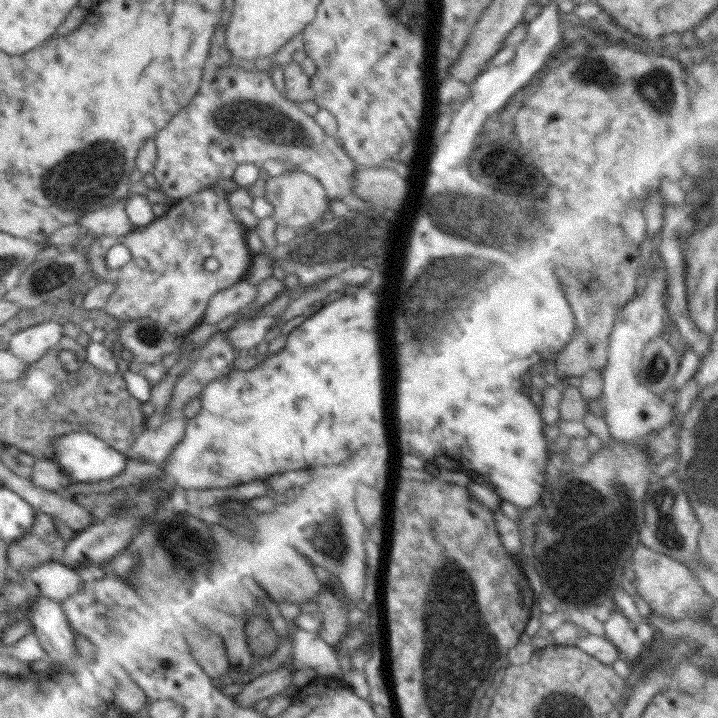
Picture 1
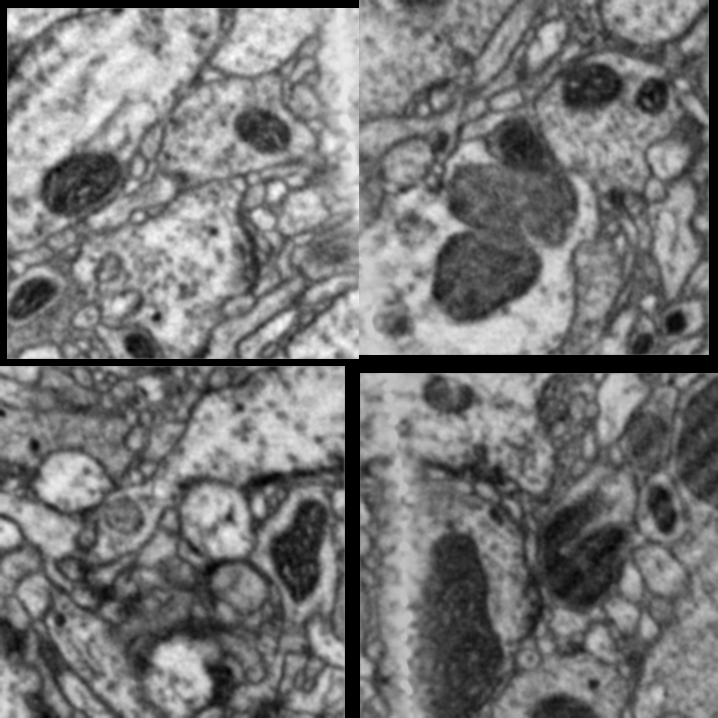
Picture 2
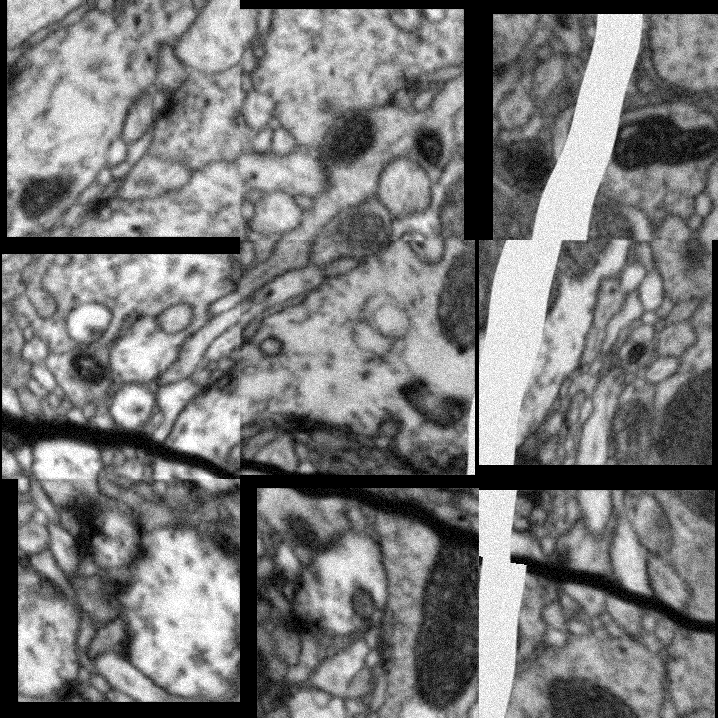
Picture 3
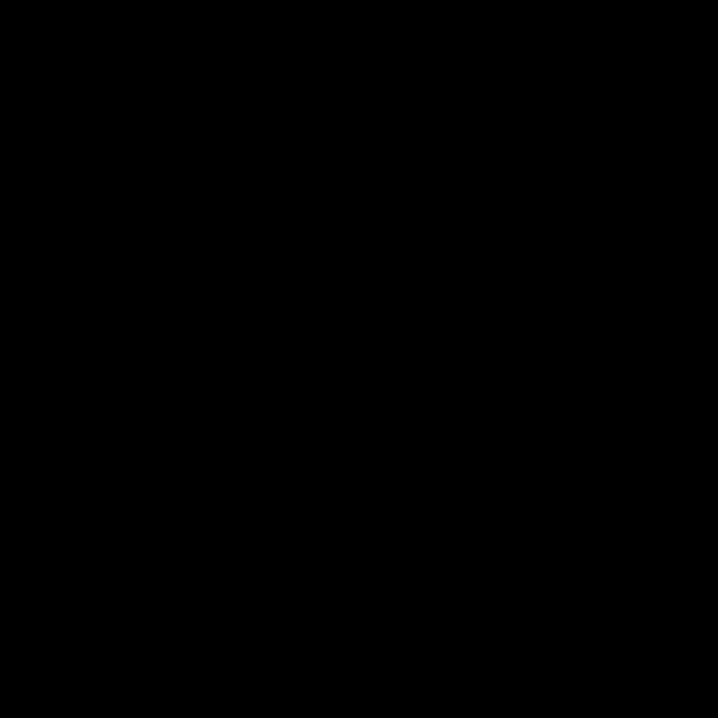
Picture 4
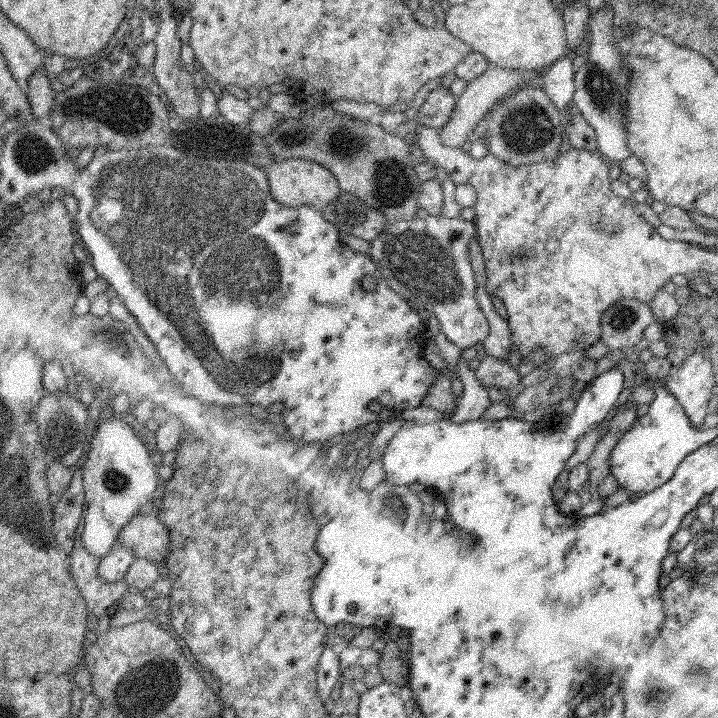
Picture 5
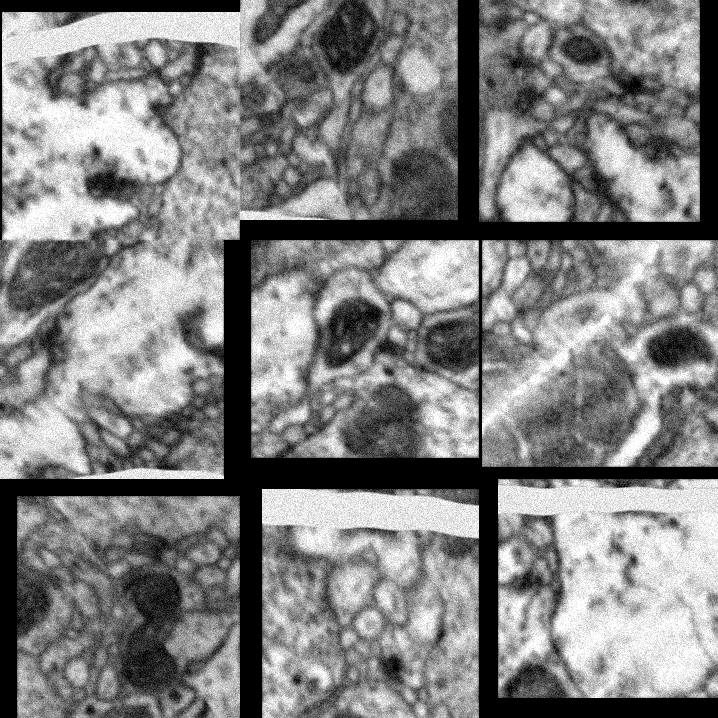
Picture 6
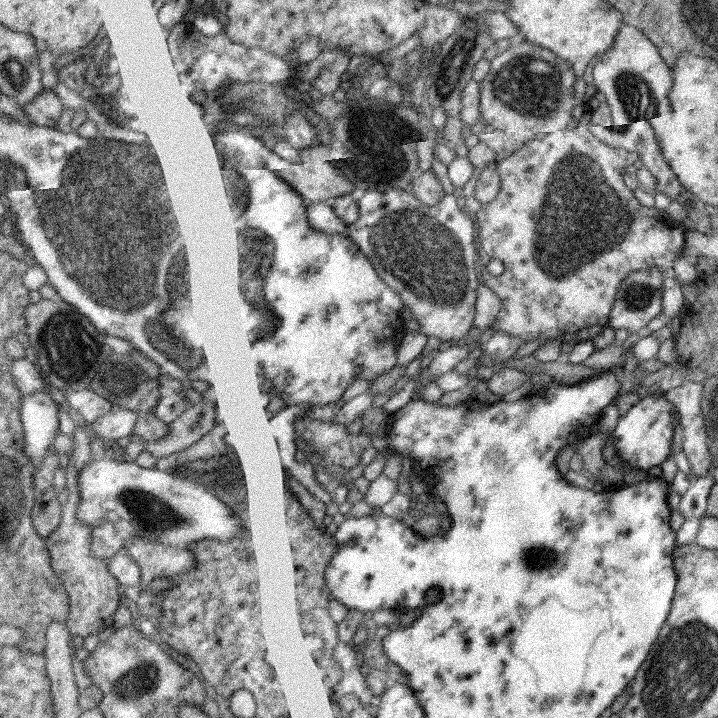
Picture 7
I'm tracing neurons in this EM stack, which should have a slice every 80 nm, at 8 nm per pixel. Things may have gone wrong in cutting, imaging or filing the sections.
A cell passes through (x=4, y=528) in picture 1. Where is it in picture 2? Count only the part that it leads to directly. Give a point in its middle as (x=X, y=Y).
(x=8, y=537)

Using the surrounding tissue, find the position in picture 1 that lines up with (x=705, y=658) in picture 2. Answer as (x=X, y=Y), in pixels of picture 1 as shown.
(x=696, y=641)

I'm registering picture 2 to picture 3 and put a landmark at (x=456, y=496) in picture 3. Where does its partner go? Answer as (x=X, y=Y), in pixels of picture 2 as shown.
(x=462, y=466)

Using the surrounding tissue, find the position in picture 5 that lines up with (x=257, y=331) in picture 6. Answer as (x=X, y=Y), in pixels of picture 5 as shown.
(x=704, y=114)

